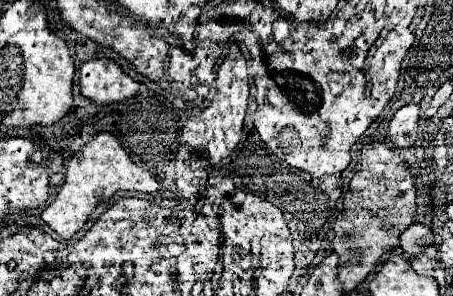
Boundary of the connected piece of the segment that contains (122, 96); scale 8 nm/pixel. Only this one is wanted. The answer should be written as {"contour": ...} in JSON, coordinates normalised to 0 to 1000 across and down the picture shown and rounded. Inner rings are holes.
{"contour":[[[203,199],[181,213],[177,226],[177,314],[181,328],[190,328],[194,341],[203,341],[208,355],[243,355],[243,348],[274,348],[278,334],[296,328],[305,314],[305,274],[291,267],[287,253],[278,253],[269,240],[269,226],[260,213],[252,213],[247,199]]]}

